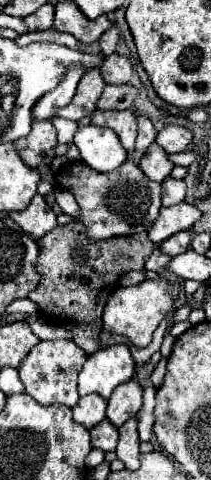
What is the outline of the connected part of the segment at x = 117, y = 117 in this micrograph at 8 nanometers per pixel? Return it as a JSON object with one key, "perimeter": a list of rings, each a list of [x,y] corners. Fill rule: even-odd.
{"perimeter":[[[94,110],[92,124],[114,130],[118,134],[122,146],[128,152],[134,150],[134,140],[136,140],[136,134],[138,134],[138,126],[136,126],[134,112],[130,112],[130,110],[124,110],[124,112],[122,110],[112,110],[112,112]]]}

